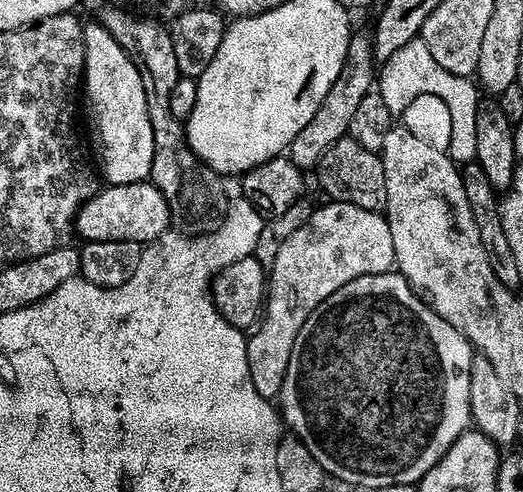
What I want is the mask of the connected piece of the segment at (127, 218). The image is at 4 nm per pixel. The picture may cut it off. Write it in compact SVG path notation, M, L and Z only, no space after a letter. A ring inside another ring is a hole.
M152 182L133 184L133 185L115 185L109 186L98 191L97 195L92 196L90 200L81 207L81 213L75 221L76 235L82 236L82 241L88 243L99 242L131 242L142 246L152 245L161 235L171 228L171 217L167 198L158 190Z

